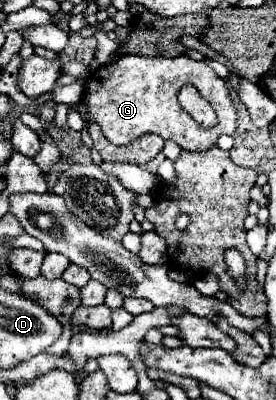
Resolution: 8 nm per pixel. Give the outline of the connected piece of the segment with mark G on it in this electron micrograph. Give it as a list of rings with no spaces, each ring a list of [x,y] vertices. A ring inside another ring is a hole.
[[[122,55],[116,61],[102,65],[96,73],[90,73],[84,91],[84,101],[90,109],[90,121],[102,127],[106,139],[114,145],[128,145],[146,133],[154,133],[162,139],[176,141],[182,149],[204,151],[216,143],[220,135],[232,135],[236,131],[236,109],[230,99],[230,89],[202,61],[178,57],[140,57]],[[192,83],[200,95],[212,105],[218,115],[216,127],[202,127],[180,107],[176,95],[182,85]]]

